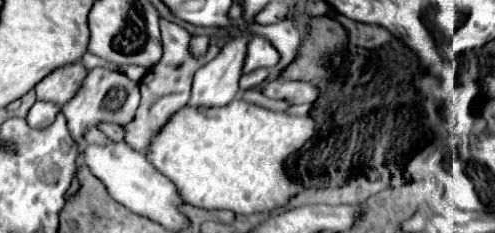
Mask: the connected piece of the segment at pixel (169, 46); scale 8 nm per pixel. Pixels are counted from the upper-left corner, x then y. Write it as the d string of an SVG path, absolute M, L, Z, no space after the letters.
M161 19L161 35L163 35L163 57L141 79L141 105L137 109L135 119L123 127L125 129L125 141L137 151L145 151L145 147L149 145L153 135L169 121L169 117L175 111L179 111L181 107L187 105L189 95L191 95L191 81L193 81L195 71L199 67L203 67L205 63L209 63L219 53L219 47L211 45L205 55L193 57L189 53L191 33L185 27L181 27L177 23L171 23L167 19Z

